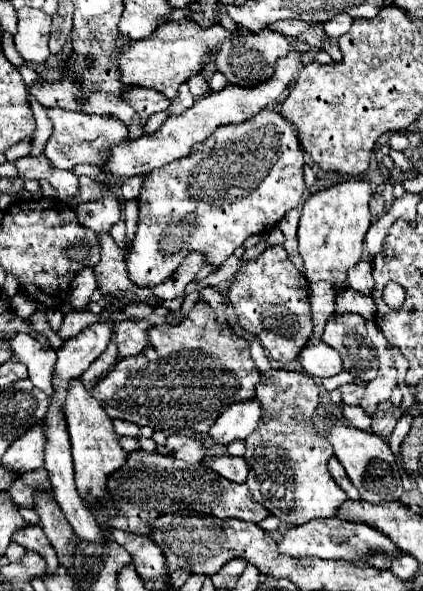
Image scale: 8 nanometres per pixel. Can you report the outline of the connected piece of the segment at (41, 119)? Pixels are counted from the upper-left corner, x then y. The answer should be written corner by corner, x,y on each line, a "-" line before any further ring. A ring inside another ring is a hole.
28,95
28,99
30,99
30,107
32,107
32,111
34,111
34,119
36,119
34,143
32,143
32,153
30,153
30,155
40,155
40,153
44,151
46,139
48,139
50,133
52,133
52,123
48,121
46,109
44,109
32,95

